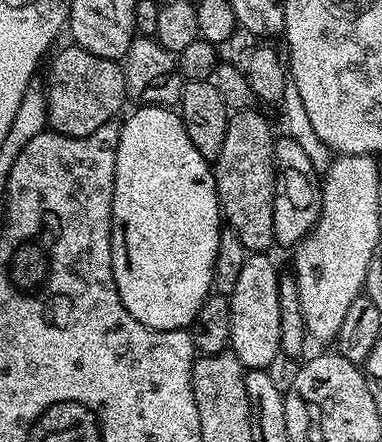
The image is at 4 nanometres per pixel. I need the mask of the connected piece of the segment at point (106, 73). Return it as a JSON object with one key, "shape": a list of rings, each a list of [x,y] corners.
{"shape":[[[68,43],[48,69],[46,96],[51,132],[67,137],[85,137],[113,120],[116,112],[126,105],[124,70],[115,61],[94,55],[75,43]]]}

